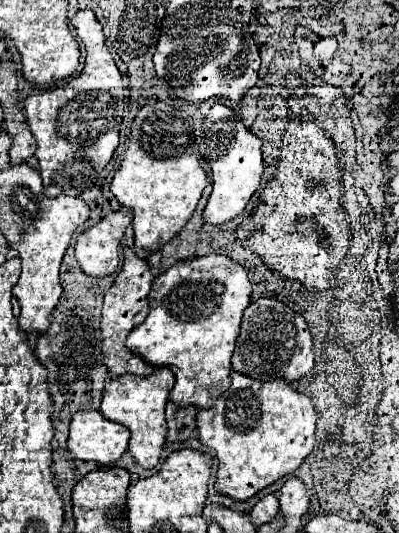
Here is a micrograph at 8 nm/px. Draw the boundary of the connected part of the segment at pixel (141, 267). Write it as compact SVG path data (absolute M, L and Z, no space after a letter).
M126 247L124 249L124 265L122 271L118 273L118 277L114 279L110 291L104 297L104 307L102 307L102 341L104 341L104 365L110 369L110 373L116 375L124 375L124 373L134 373L134 375L150 375L154 371L154 367L150 367L142 357L134 355L128 347L126 347L126 337L128 333L146 319L148 315L148 293L152 287L154 275L152 275L152 267L148 265L146 259L136 257L136 253Z

